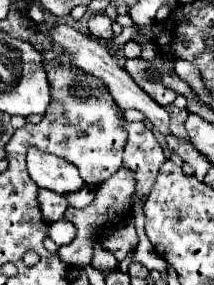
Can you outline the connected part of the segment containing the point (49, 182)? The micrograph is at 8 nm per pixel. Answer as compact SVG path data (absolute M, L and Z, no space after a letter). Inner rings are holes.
M29 149L27 169L29 169L31 179L41 189L51 189L59 195L75 193L85 187L85 181L81 179L81 175L73 163L69 163L67 159L61 159L57 155L45 155L39 149Z

